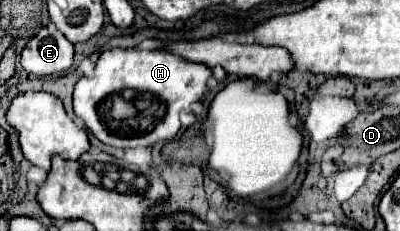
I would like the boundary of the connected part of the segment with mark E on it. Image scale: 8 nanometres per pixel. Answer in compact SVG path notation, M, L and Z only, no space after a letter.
M53 26L39 30L21 52L23 68L33 76L53 76L63 74L73 66L75 46Z

